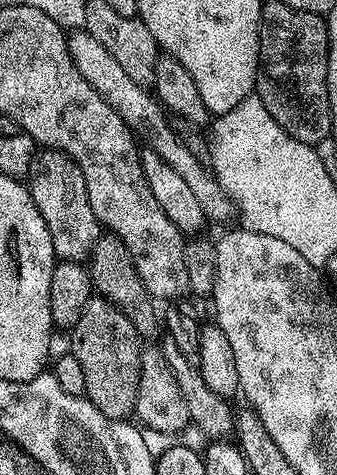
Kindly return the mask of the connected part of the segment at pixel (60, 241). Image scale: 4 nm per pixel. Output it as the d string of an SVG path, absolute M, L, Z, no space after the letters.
M50 149L45 154L43 159L41 156L40 166L29 180L30 196L36 209L40 209L40 217L44 217L44 225L48 225L48 237L52 237L55 256L68 263L85 264L93 255L94 246L102 238L104 228L96 213L92 213L84 185L84 173L80 173L76 161L72 161L62 151Z

